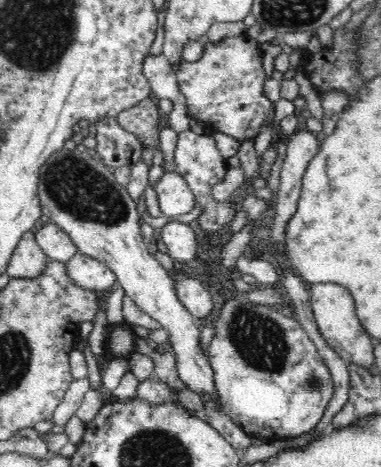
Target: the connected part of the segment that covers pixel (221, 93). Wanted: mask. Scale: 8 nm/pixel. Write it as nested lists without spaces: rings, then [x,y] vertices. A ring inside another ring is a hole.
[[[247,34],[226,38],[214,46],[203,38],[204,53],[196,63],[182,61],[178,86],[192,118],[210,128],[236,138],[241,144],[255,141],[262,127],[274,121],[274,102],[264,94],[266,74],[262,68],[261,44]]]

